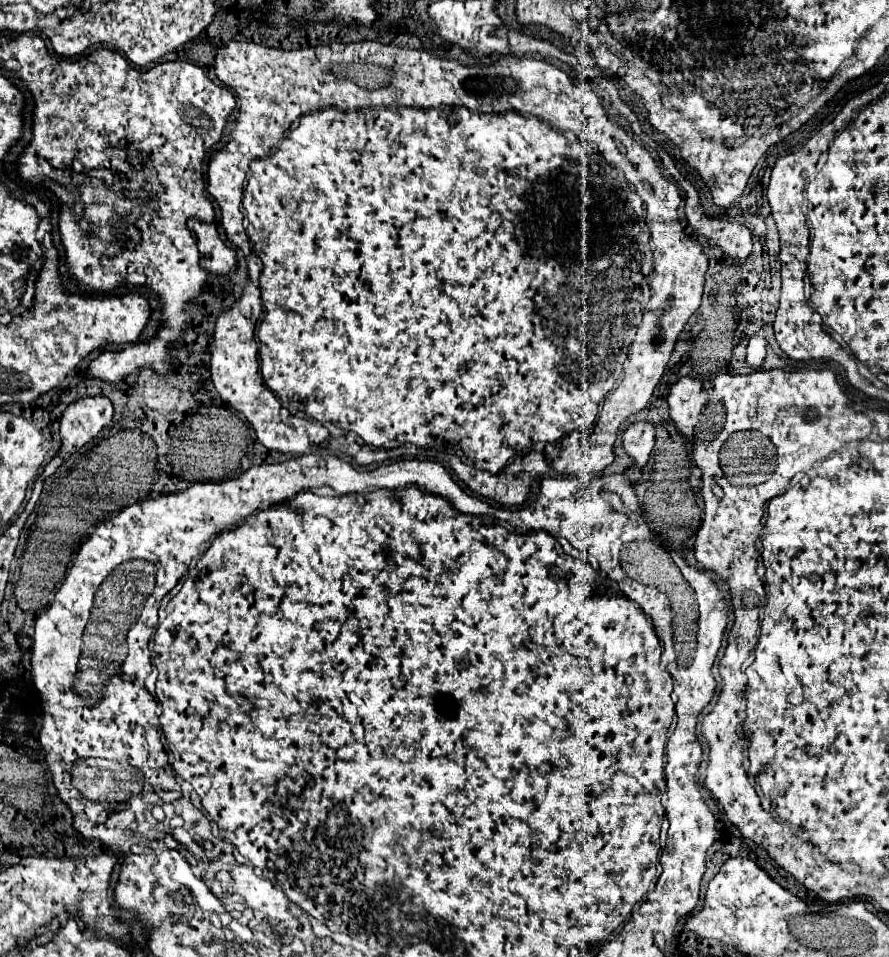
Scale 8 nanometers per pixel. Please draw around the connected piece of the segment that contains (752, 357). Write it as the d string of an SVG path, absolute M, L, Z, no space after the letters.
M753 337L749 341L749 347L747 347L747 363L751 367L759 367L763 363L763 359L765 359L765 345L767 345L767 341L761 339L761 337Z

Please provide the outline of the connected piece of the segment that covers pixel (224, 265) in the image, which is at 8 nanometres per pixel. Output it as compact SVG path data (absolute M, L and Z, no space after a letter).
M189 219L187 227L193 231L197 239L197 247L201 253L199 265L205 271L225 275L235 269L235 251L229 249L221 241L215 223L203 223L201 219Z

